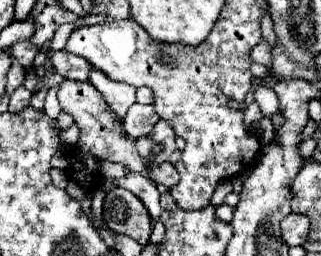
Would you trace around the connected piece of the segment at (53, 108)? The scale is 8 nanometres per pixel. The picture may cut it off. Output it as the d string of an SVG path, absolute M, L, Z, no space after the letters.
M58 86L50 88L45 98L44 111L52 119L57 119L61 112L61 108L57 98L58 89Z

